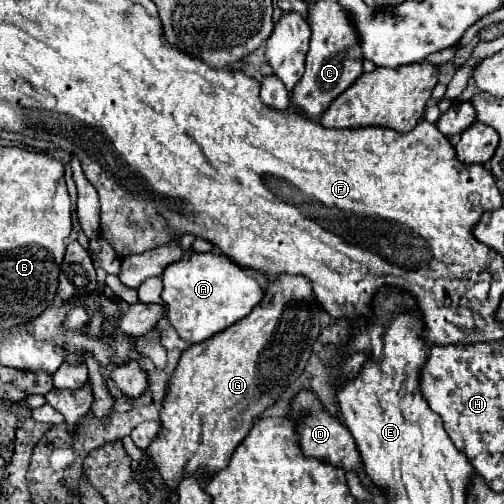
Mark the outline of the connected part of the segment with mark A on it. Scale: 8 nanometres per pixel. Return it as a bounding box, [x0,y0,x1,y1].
[162,252,264,344]

